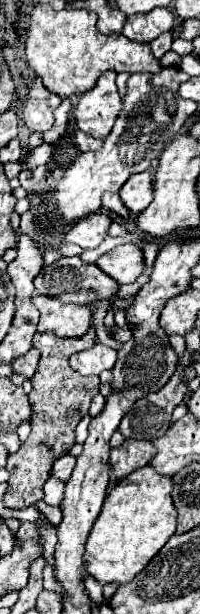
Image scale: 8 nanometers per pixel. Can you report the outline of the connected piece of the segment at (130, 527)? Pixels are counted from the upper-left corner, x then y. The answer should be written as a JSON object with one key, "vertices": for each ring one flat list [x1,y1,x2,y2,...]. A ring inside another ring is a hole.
{"vertices":[[151,465,121,479,105,497,101,515,87,537,83,557,85,571,103,585,131,583,175,533,177,509,171,501,171,487,171,479,167,475,159,475]]}

